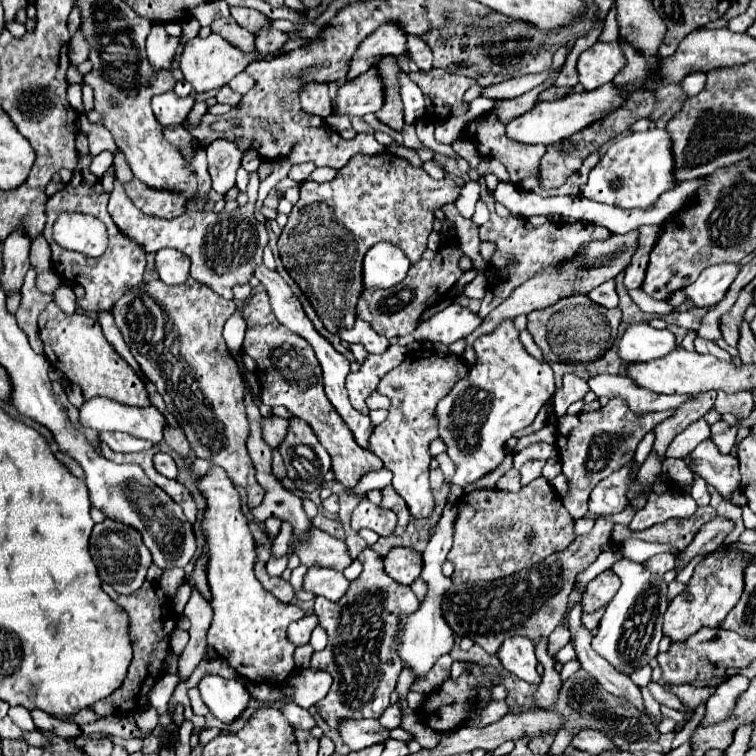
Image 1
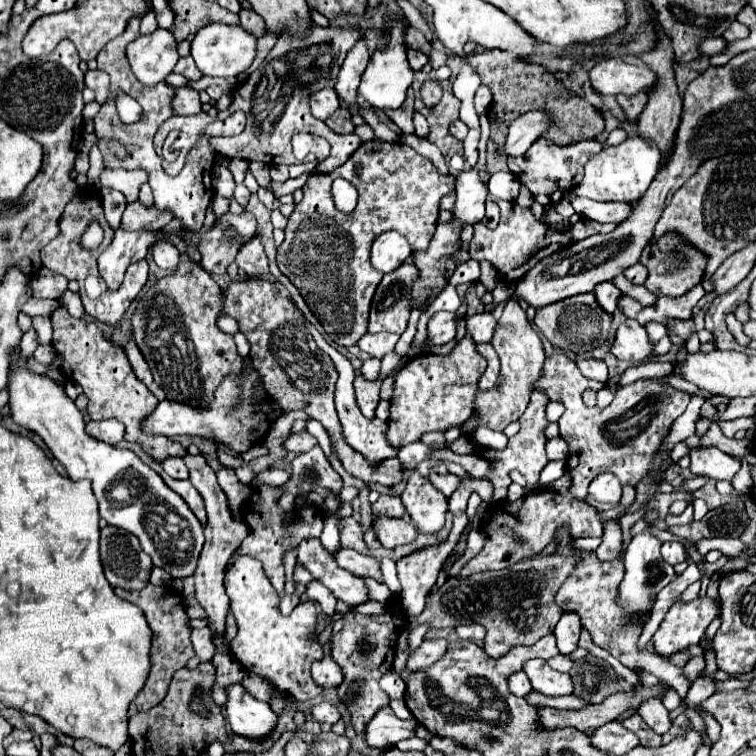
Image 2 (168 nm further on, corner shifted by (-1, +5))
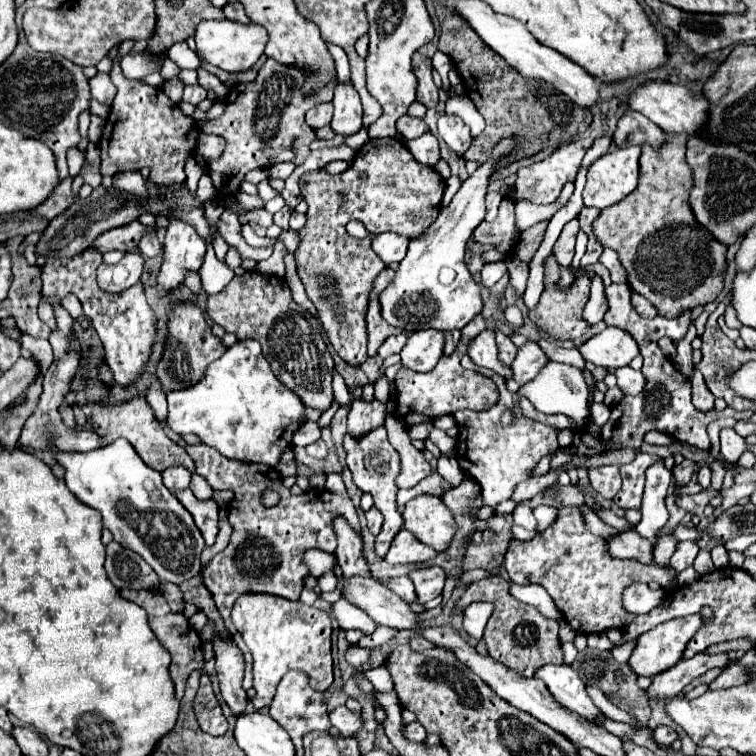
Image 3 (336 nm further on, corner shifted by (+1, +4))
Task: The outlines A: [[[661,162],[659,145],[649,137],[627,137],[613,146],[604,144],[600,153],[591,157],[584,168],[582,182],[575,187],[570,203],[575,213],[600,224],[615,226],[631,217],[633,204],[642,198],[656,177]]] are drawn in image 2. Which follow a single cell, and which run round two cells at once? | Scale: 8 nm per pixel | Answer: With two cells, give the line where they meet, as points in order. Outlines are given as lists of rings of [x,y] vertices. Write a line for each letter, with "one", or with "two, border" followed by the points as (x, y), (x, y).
A: two, border (573, 195), (586, 196), (599, 201), (614, 200), (630, 202), (632, 204)

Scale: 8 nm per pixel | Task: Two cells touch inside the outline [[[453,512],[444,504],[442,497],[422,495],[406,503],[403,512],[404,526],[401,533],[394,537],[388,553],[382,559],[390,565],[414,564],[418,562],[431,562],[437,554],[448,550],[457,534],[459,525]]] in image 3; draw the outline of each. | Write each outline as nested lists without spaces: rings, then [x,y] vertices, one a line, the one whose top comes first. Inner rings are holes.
[[[422,495],[406,503],[403,529],[441,553],[451,546],[459,525],[442,497]]]
[[[401,530],[401,533],[394,537],[393,545],[390,545],[388,553],[383,554],[382,559],[390,565],[414,564],[418,562],[431,562],[437,558],[438,552],[430,546],[418,541],[416,537]]]

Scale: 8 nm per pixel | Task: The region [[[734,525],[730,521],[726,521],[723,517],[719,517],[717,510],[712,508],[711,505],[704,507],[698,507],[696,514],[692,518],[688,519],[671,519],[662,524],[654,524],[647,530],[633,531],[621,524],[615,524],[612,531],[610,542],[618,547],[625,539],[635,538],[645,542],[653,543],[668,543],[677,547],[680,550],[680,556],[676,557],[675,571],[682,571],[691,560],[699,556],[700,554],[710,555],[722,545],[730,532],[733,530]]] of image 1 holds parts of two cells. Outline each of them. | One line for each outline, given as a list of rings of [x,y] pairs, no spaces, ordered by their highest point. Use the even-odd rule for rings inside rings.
[[[707,505],[698,507],[692,518],[667,520],[662,524],[654,524],[643,531],[633,531],[628,526],[615,524],[610,542],[618,547],[627,538],[638,538],[645,542],[668,543],[682,551],[696,538],[702,526],[714,520],[716,516],[718,516],[717,510],[711,505]]]
[[[716,516],[714,520],[702,526],[700,532],[696,535],[685,550],[680,551],[680,556],[676,557],[675,571],[682,571],[691,560],[700,554],[710,555],[722,545],[734,525],[726,521],[723,517]]]

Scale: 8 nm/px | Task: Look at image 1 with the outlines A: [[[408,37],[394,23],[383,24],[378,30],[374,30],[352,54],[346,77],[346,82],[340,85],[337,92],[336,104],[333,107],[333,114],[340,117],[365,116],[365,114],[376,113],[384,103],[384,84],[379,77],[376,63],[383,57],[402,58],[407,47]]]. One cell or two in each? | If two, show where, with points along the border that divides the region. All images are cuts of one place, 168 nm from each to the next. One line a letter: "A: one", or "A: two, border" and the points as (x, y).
A: two, border (375, 67), (372, 66), (347, 81)

